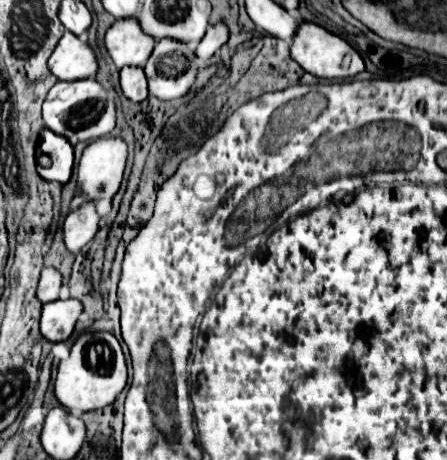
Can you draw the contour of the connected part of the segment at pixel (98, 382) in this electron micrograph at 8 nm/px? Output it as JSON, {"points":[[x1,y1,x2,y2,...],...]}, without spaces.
{"points":[[84,331,76,339,70,357,60,361,54,391,66,409,72,413,86,413,110,405,126,387,126,381,128,367,118,339,106,331]]}

